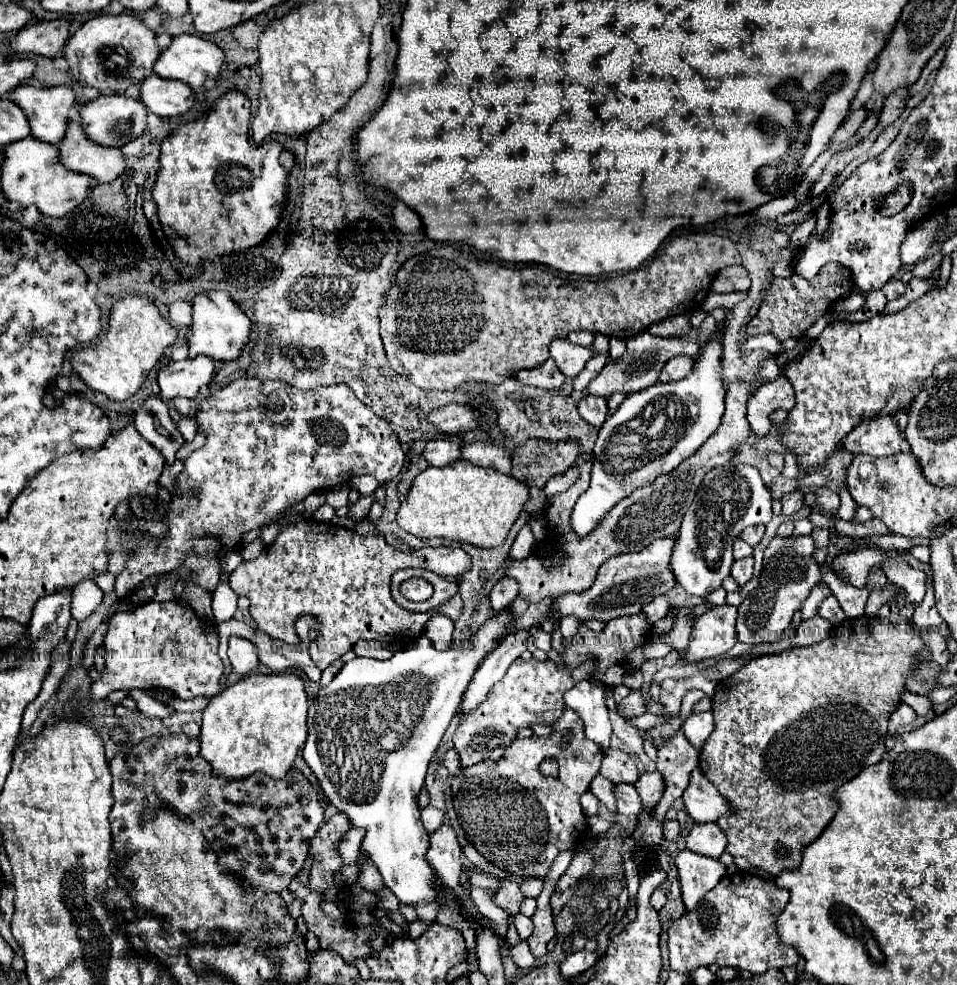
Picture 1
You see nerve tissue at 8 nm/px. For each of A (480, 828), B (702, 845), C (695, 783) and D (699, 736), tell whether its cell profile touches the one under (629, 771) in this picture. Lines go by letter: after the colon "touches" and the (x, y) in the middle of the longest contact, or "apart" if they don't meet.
A: touches (600, 762)
B: apart
C: apart
D: apart

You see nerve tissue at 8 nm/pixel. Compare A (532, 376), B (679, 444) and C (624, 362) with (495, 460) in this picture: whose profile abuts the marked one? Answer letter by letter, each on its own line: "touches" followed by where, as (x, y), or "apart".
A: apart
B: apart
C: apart

